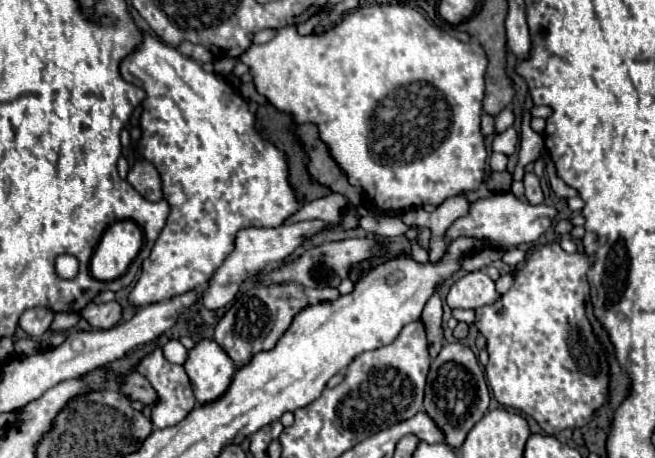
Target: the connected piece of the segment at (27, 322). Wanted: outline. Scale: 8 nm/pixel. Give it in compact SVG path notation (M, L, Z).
M35 307L35 309L27 309L21 317L19 317L19 327L31 335L31 337L41 337L51 321L53 321L53 311L51 309L45 309L45 307Z

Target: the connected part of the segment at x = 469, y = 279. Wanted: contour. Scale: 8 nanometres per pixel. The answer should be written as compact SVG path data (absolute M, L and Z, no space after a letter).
M471 271L457 279L447 295L447 305L451 309L477 309L491 305L499 299L495 281L485 271Z

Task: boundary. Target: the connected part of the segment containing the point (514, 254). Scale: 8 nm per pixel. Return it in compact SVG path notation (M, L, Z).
M514 248L511 249L511 251L505 251L505 253L503 253L503 261L509 263L511 267L517 267L517 265L522 263L525 259L526 253L519 248Z

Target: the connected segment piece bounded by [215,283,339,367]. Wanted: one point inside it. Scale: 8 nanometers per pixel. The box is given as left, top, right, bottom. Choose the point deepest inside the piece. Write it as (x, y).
(256, 320)

